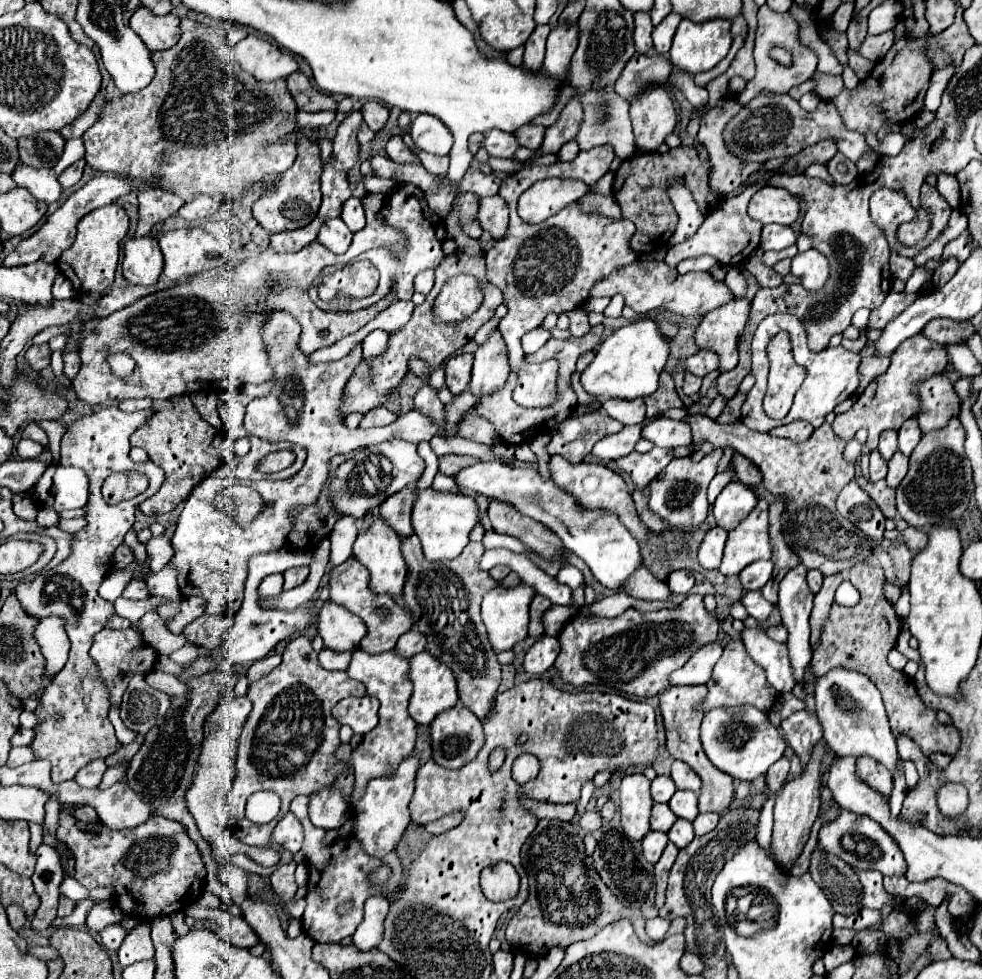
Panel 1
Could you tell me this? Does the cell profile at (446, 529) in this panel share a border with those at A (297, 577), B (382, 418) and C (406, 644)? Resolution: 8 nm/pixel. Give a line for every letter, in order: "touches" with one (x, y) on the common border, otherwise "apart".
A: apart
B: apart
C: apart

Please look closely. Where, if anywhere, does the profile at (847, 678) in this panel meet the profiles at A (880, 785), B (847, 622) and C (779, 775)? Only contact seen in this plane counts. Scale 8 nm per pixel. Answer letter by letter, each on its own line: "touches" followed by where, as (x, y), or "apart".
A: touches (877, 762)
B: touches (874, 686)
C: apart

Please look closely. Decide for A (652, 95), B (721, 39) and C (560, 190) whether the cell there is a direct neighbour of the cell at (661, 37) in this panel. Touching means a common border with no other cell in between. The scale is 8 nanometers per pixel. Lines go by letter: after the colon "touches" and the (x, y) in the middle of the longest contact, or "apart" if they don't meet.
A: apart
B: touches (673, 36)
C: apart

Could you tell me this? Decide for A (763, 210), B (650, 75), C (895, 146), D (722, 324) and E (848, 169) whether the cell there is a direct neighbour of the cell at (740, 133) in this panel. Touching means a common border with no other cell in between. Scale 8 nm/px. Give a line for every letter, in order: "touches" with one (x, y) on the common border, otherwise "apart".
A: apart
B: apart
C: touches (868, 143)
D: apart
E: touches (850, 160)

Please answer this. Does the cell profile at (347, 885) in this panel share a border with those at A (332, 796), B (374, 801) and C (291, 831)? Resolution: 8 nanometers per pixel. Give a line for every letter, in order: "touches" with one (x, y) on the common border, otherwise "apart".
A: touches (310, 819)
B: touches (369, 854)
C: touches (301, 825)

